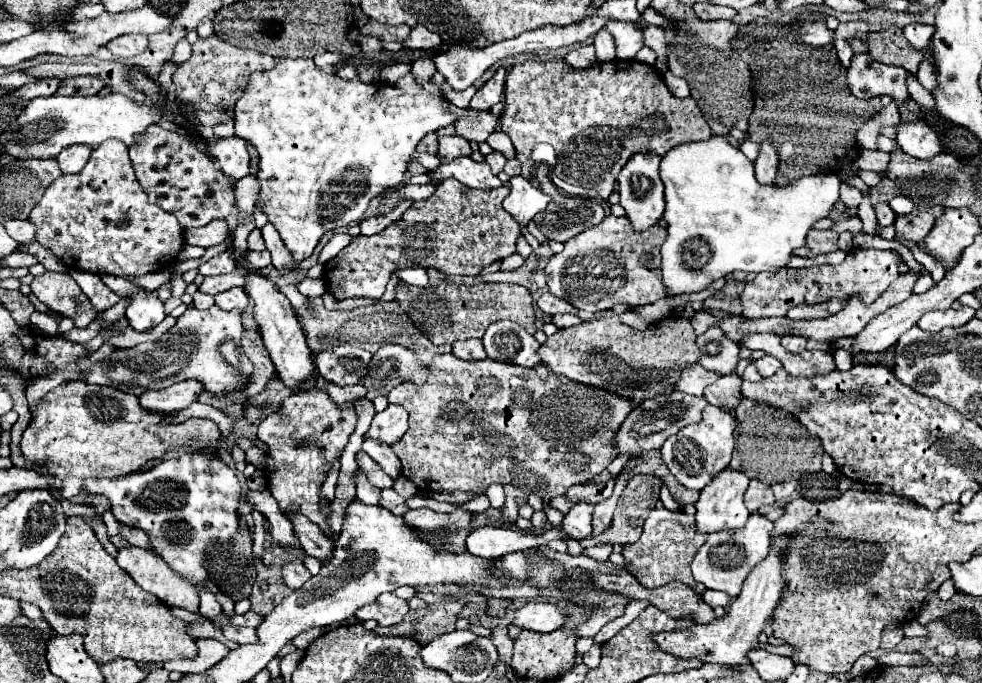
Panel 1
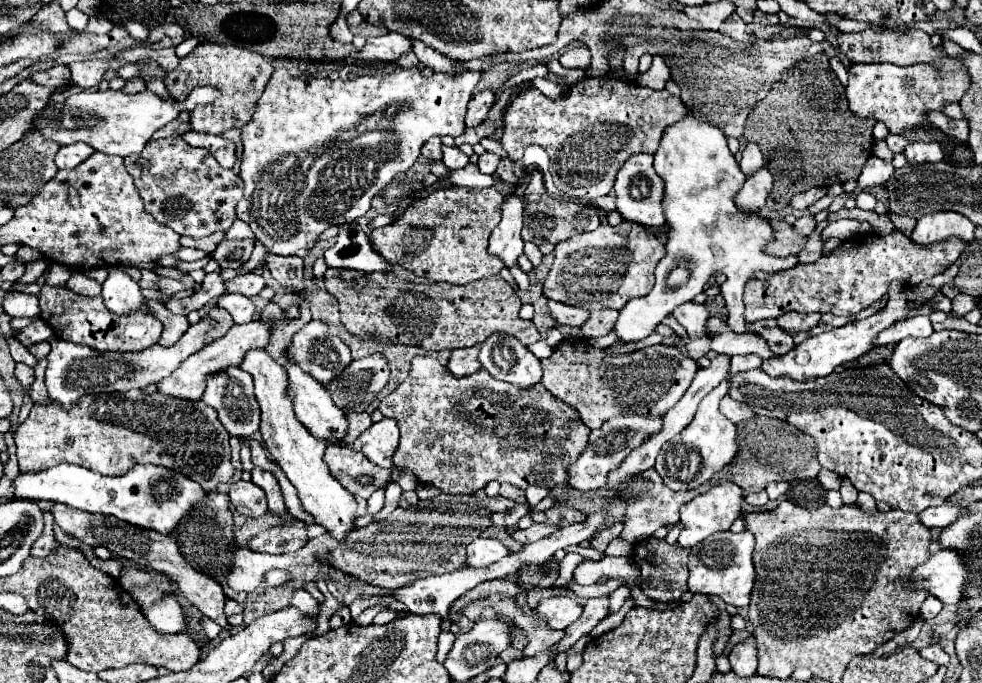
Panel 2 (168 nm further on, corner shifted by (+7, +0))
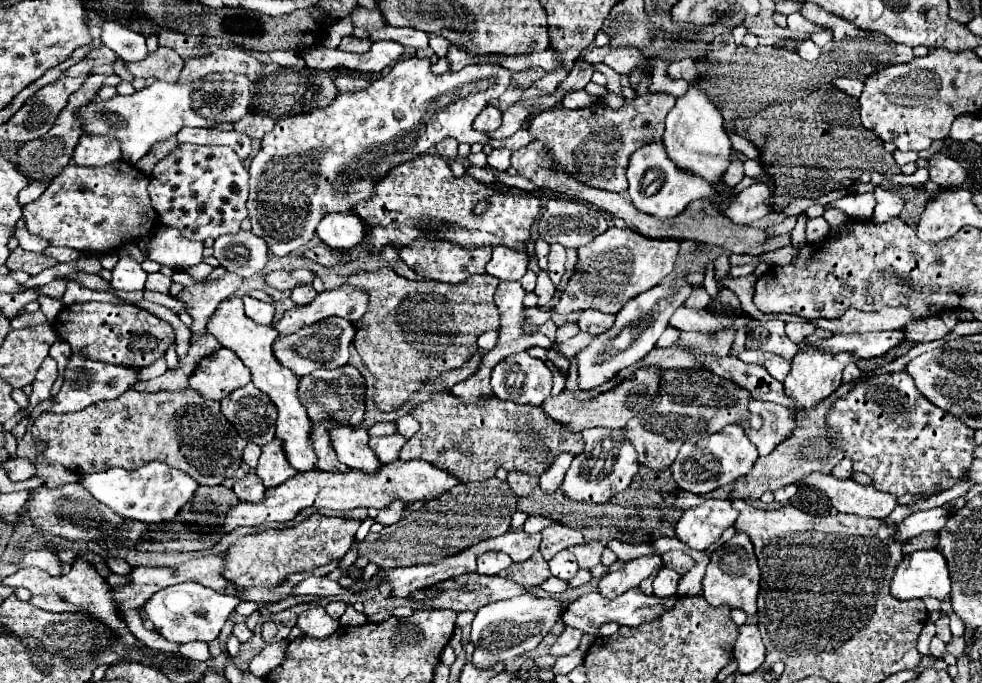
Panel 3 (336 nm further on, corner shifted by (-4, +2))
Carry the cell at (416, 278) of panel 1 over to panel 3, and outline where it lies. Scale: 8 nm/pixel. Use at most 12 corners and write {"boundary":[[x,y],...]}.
{"boundary":[[354,212],[326,214],[316,236],[330,248],[354,248],[364,224]]}

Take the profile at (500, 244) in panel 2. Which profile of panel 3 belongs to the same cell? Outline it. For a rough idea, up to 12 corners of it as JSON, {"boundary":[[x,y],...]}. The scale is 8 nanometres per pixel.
{"boundary":[[506,246],[492,250],[486,274],[512,282],[526,274],[528,258]]}

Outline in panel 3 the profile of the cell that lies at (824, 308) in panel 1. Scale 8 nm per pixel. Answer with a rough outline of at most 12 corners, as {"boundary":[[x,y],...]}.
{"boundary":[[788,322],[786,336],[796,344],[814,334],[812,322]]}

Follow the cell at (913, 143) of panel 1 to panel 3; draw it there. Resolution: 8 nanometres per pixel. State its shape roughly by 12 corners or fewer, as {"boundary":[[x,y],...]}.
{"boundary":[[950,156],[930,158],[930,180],[962,186],[966,170]]}

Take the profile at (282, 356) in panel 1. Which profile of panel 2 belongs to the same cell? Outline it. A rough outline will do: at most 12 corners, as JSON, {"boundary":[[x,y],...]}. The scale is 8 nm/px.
{"boundary":[[285,354],[297,420],[327,442],[345,436],[345,412]]}

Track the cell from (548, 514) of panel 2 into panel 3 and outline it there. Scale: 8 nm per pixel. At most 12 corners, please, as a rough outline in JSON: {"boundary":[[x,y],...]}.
{"boundary":[[554,522],[542,532],[540,552],[552,560],[560,550],[584,544],[580,530]]}

